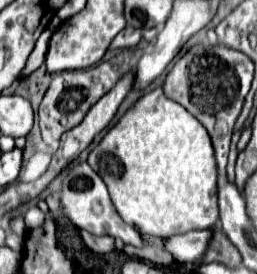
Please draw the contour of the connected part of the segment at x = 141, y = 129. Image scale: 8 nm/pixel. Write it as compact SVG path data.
M162 88L144 94L120 120L108 130L102 142L90 152L88 164L106 182L110 198L118 214L142 234L174 236L190 230L204 230L220 220L216 206L216 180L218 166L214 158L214 146L208 130L178 102L170 100Z

